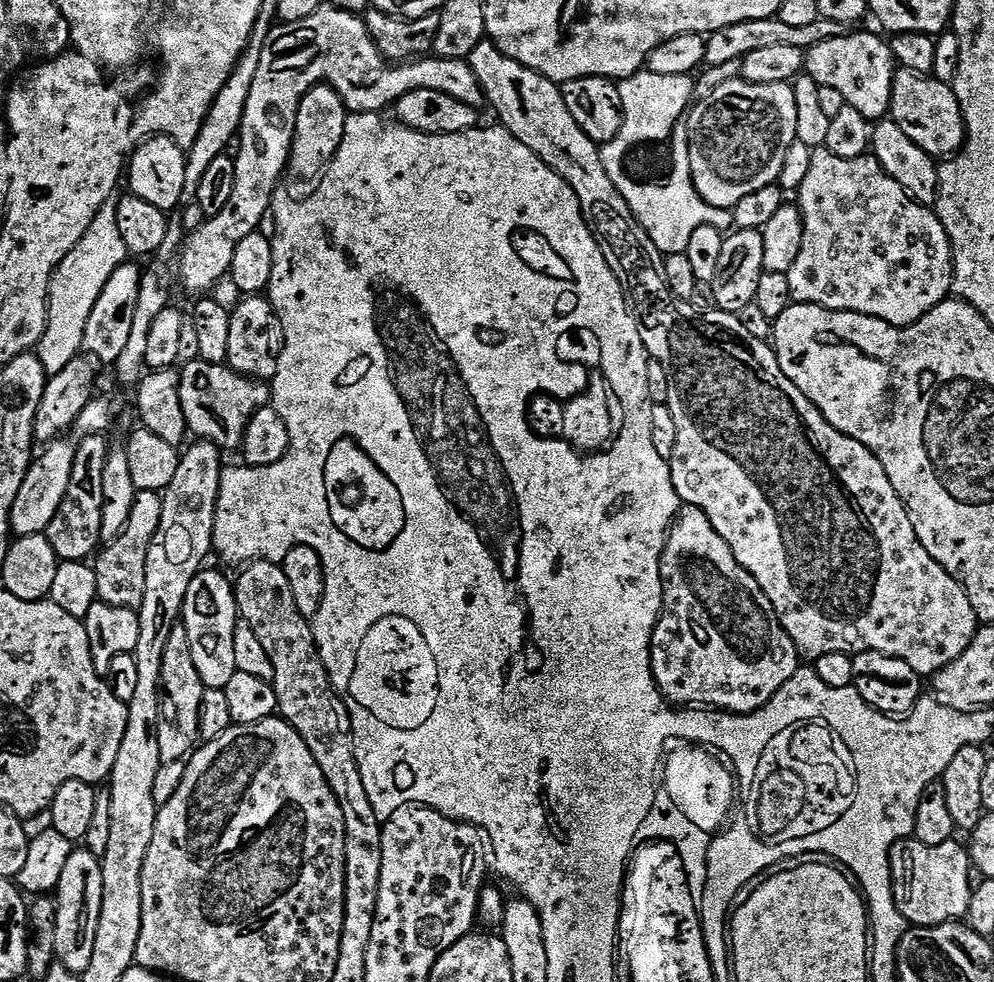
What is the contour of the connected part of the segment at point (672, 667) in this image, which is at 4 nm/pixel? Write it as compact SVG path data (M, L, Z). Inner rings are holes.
M687 506L681 507L672 527L668 530L668 540L664 543L664 553L660 559L660 577L662 578L664 611L660 613L660 621L656 623L656 629L652 635L652 676L656 679L656 687L659 688L661 696L673 706L703 706L708 710L733 714L757 712L759 708L766 707L770 698L774 698L774 694L778 694L778 690L782 690L782 686L790 682L796 669L801 667L802 658L796 653L794 642L780 625L774 606L770 598L766 598L762 586L758 586L758 582L754 582L754 578L741 566L738 558L734 558L730 546L726 546L722 534L718 534L718 530L710 526L710 518L706 518L702 510Z

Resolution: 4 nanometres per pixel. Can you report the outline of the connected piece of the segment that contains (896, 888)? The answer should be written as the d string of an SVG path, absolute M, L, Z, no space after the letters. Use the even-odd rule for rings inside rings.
M915 838L900 840L892 847L889 854L890 870L892 871L892 897L900 913L909 925L918 928L933 928L939 924L960 922L968 915L970 898L974 887L974 869L969 849L953 838L942 842L942 846L926 846Z

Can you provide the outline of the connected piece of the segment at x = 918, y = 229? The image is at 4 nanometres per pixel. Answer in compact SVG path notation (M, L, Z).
M826 147L817 148L810 158L810 170L807 171L805 181L802 182L798 191L798 207L804 223L804 233L802 234L802 250L798 250L798 258L794 258L794 266L786 274L788 288L792 291L791 299L798 304L817 304L823 308L829 308L835 312L857 312L878 318L882 322L892 324L895 328L908 328L916 324L924 315L943 300L949 299L952 292L952 247L950 238L942 226L942 222L936 217L935 211L931 207L919 204L917 200L912 200L882 170L882 166L875 156L865 154L856 158L838 158L837 154L832 154Z

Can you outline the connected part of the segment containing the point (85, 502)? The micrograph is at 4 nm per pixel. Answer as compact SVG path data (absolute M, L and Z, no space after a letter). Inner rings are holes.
M107 435L86 437L82 443L82 462L84 473L79 473L80 500L76 497L77 489L70 487L66 490L65 500L54 514L46 535L61 561L87 561L101 547L100 531L102 530L102 470L108 461L110 441ZM93 551L93 552L92 552ZM92 552L92 553L91 553ZM90 555L89 557L87 557Z

